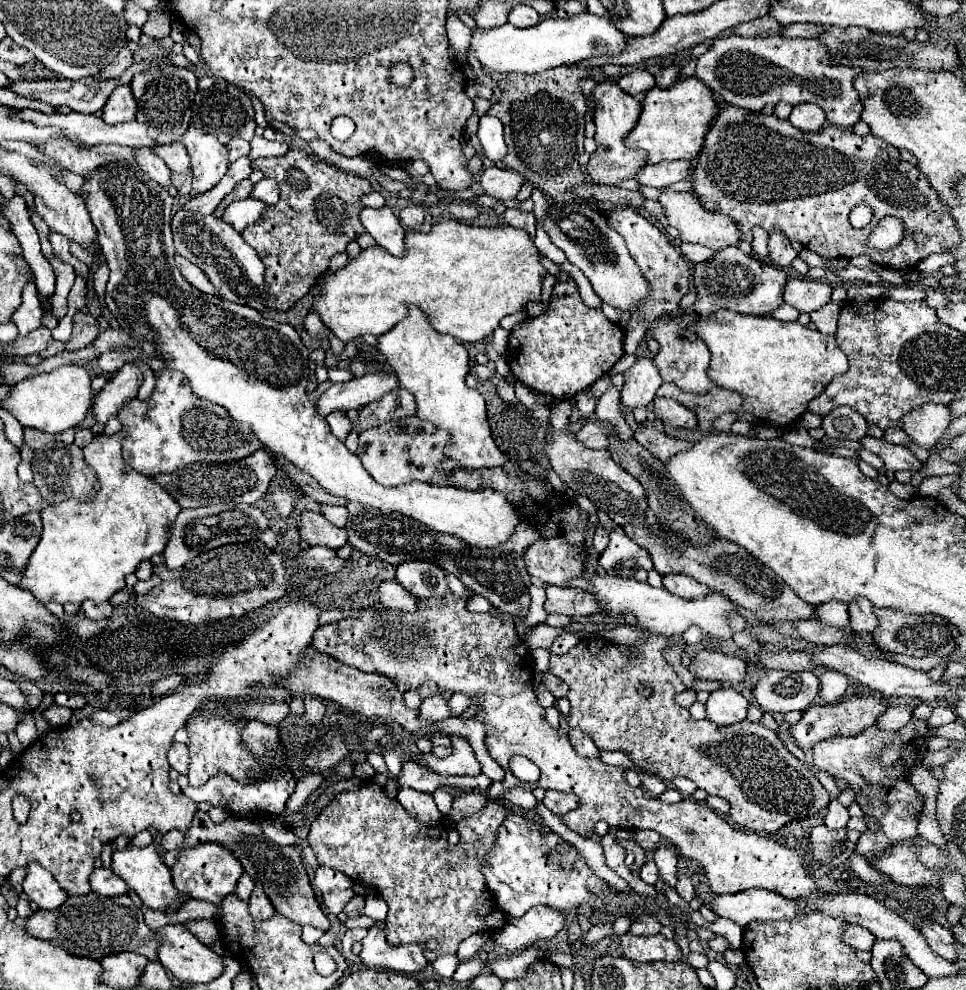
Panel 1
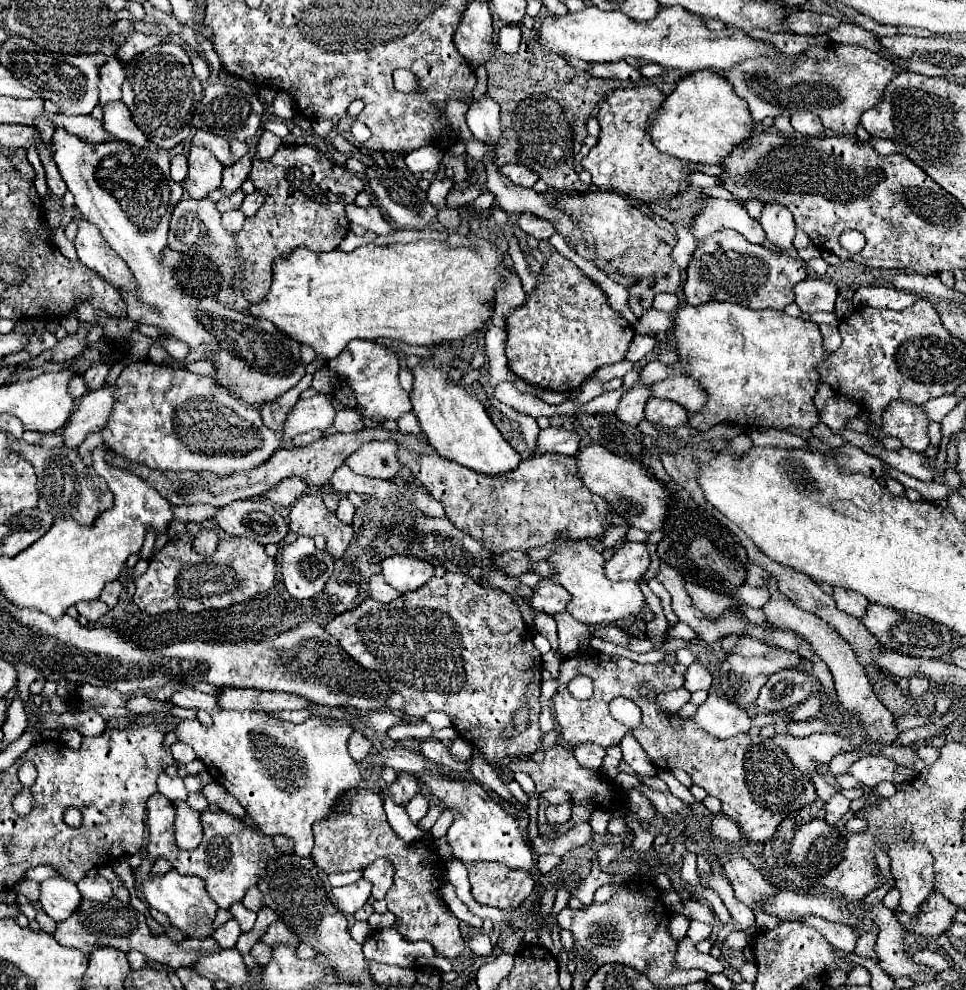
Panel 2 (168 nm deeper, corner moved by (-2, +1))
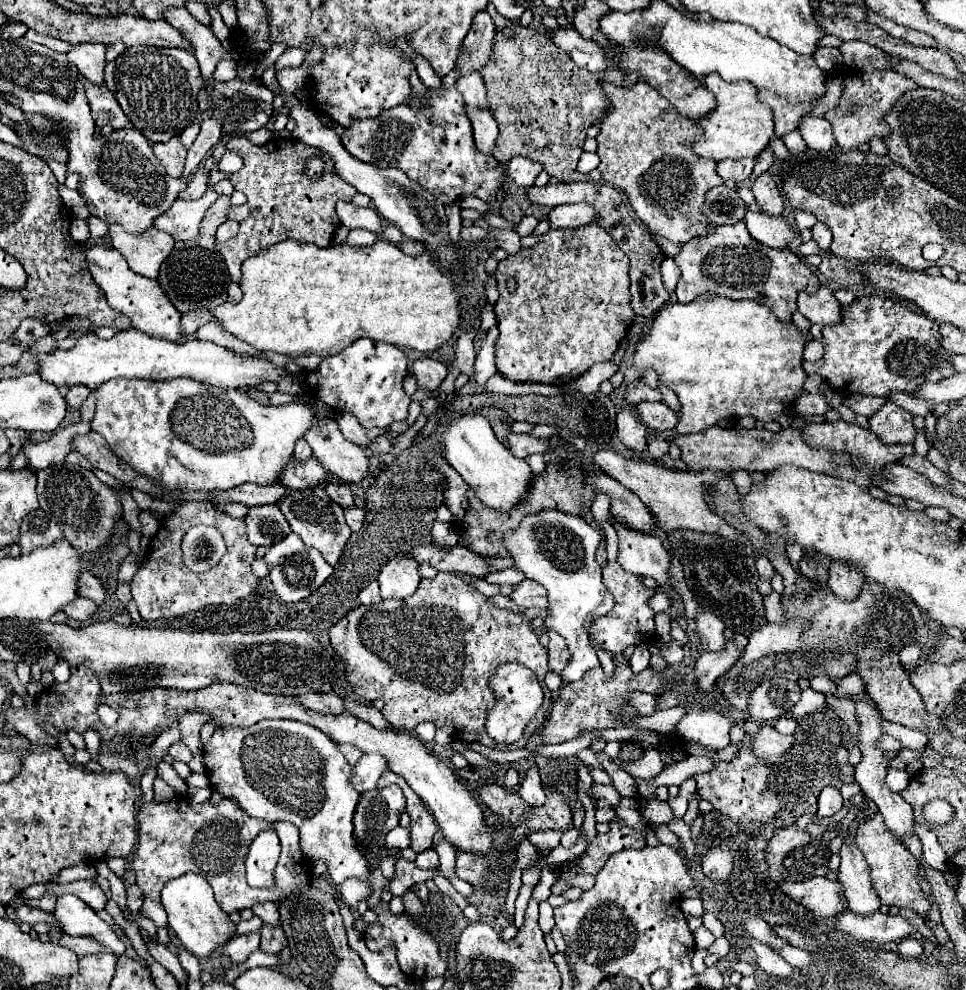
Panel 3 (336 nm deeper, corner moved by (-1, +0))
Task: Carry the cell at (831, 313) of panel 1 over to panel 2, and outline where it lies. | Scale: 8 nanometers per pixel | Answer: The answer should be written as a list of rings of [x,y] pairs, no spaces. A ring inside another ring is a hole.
[[[820,325],[820,331],[824,335],[824,347],[828,351],[834,351],[838,345],[841,345],[841,336],[838,327],[834,325]]]

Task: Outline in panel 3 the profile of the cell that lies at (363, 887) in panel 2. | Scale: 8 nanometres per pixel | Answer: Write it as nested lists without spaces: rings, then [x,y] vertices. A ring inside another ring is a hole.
[[[349,878],[345,880],[341,886],[339,886],[339,894],[341,894],[341,900],[349,906],[349,908],[355,908],[359,900],[367,898],[371,892],[371,888],[363,882],[363,880],[355,880],[355,878]]]

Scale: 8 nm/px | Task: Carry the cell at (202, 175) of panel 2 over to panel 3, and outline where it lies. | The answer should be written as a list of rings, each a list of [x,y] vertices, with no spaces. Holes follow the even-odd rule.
[[[199,168],[199,170],[191,176],[187,188],[179,194],[179,198],[183,198],[183,200],[197,200],[197,198],[201,198],[201,196],[205,194],[205,190],[207,190],[205,168]]]

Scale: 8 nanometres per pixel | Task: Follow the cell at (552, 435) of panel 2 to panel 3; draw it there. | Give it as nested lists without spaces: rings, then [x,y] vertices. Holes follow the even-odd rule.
[[[509,434],[509,452],[515,458],[525,458],[529,454],[543,454],[547,452],[547,440],[541,438],[533,438],[531,434]]]

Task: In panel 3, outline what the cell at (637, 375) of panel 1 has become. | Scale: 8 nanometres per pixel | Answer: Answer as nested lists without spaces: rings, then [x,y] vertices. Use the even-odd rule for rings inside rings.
[[[623,408],[617,416],[617,436],[619,440],[629,448],[633,450],[635,454],[641,454],[647,450],[647,428],[635,418],[635,412],[633,408]]]

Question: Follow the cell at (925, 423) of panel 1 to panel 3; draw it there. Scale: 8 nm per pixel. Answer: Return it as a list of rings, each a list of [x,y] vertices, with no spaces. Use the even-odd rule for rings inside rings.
[[[887,400],[873,416],[869,416],[869,430],[885,444],[909,444],[915,440],[911,414],[891,400]]]

